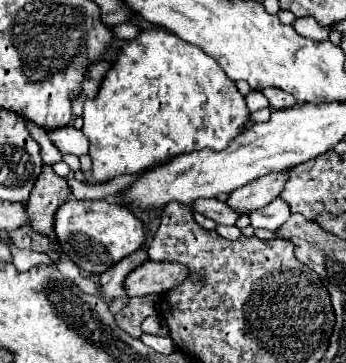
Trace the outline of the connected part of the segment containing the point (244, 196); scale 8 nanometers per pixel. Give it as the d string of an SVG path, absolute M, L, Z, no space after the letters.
M287 170L261 176L245 186L233 190L231 196L227 198L227 204L241 214L263 208L283 192L285 182L287 182Z

